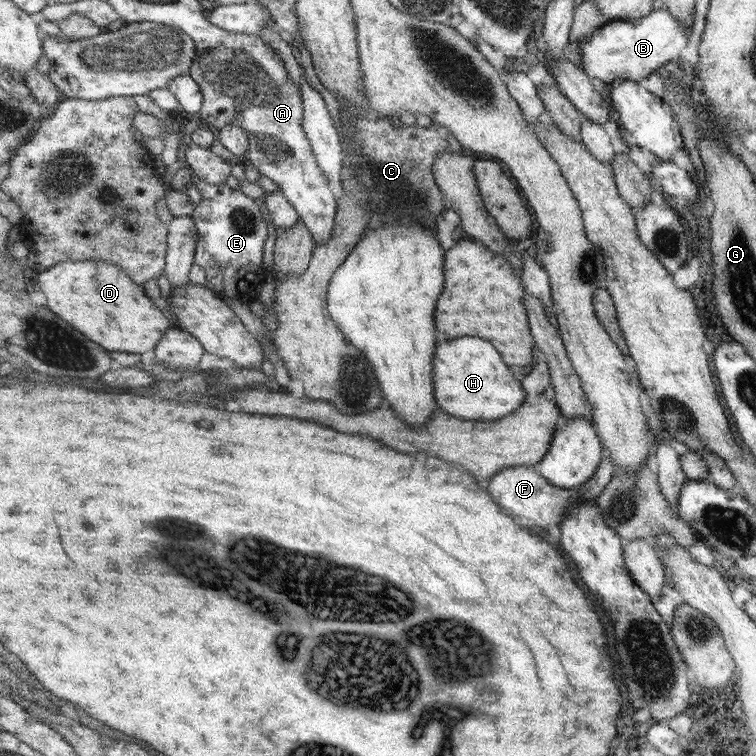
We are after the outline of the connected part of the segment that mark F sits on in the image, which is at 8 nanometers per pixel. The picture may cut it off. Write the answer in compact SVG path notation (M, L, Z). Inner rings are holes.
M607 452L605 455L606 457L603 457L593 478L585 485L573 489L555 486L550 480L540 475L535 466L512 466L493 475L493 478L489 480L489 490L491 490L491 494L495 494L495 502L499 502L509 514L527 516L527 518L535 520L537 526L547 530L553 524L559 526L562 523L566 514L571 511L571 505L580 505L599 498L606 486L612 481L617 468L614 458L607 455Z

